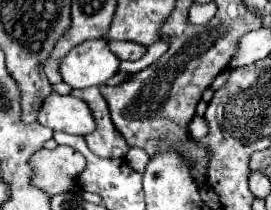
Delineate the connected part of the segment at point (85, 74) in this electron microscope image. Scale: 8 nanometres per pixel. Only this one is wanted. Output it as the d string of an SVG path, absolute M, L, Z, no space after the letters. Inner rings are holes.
M92 40L68 52L60 64L60 74L72 88L106 84L120 66L120 58L108 48L106 40Z

